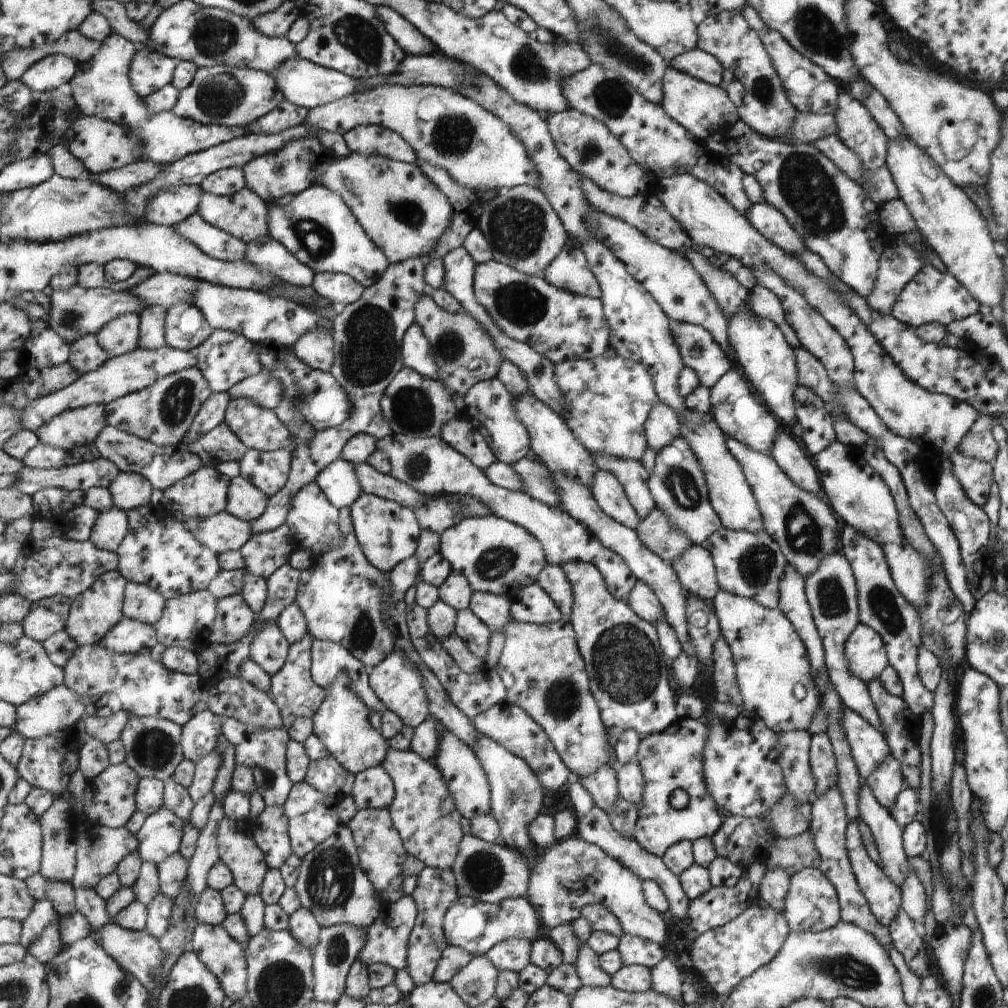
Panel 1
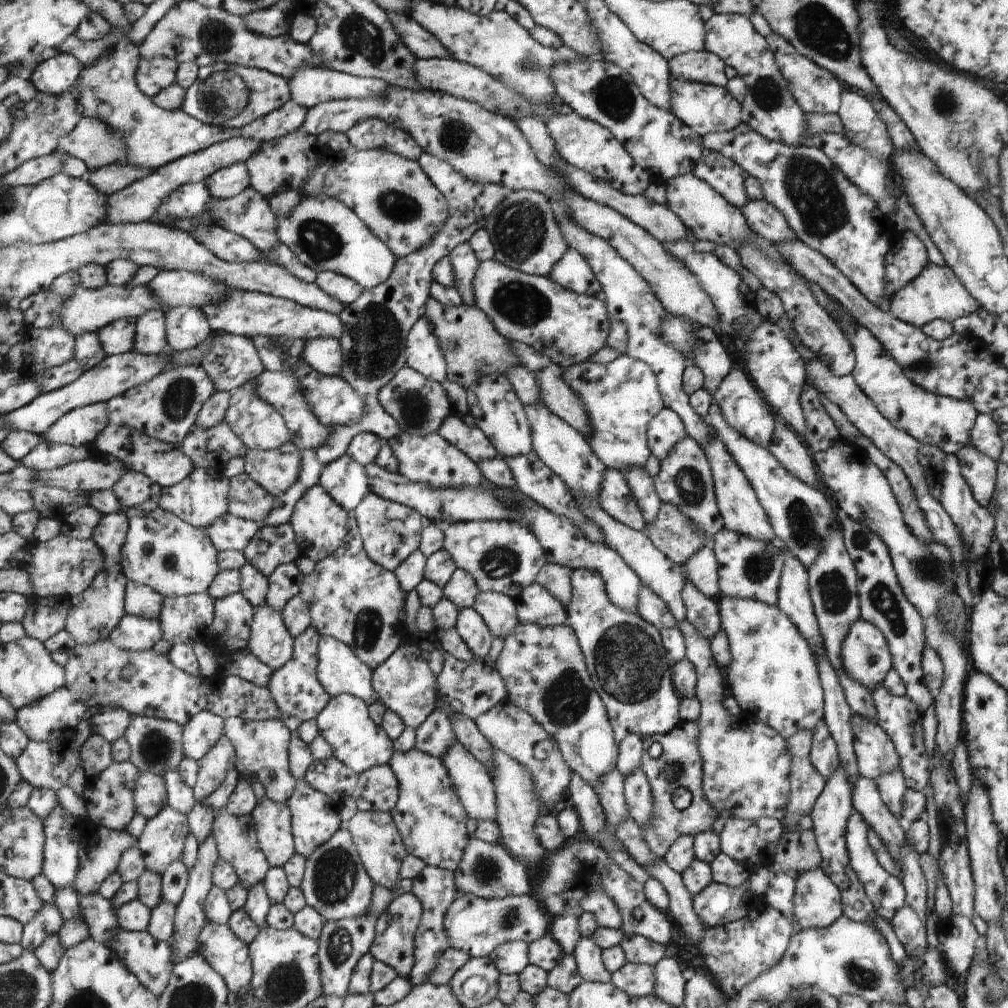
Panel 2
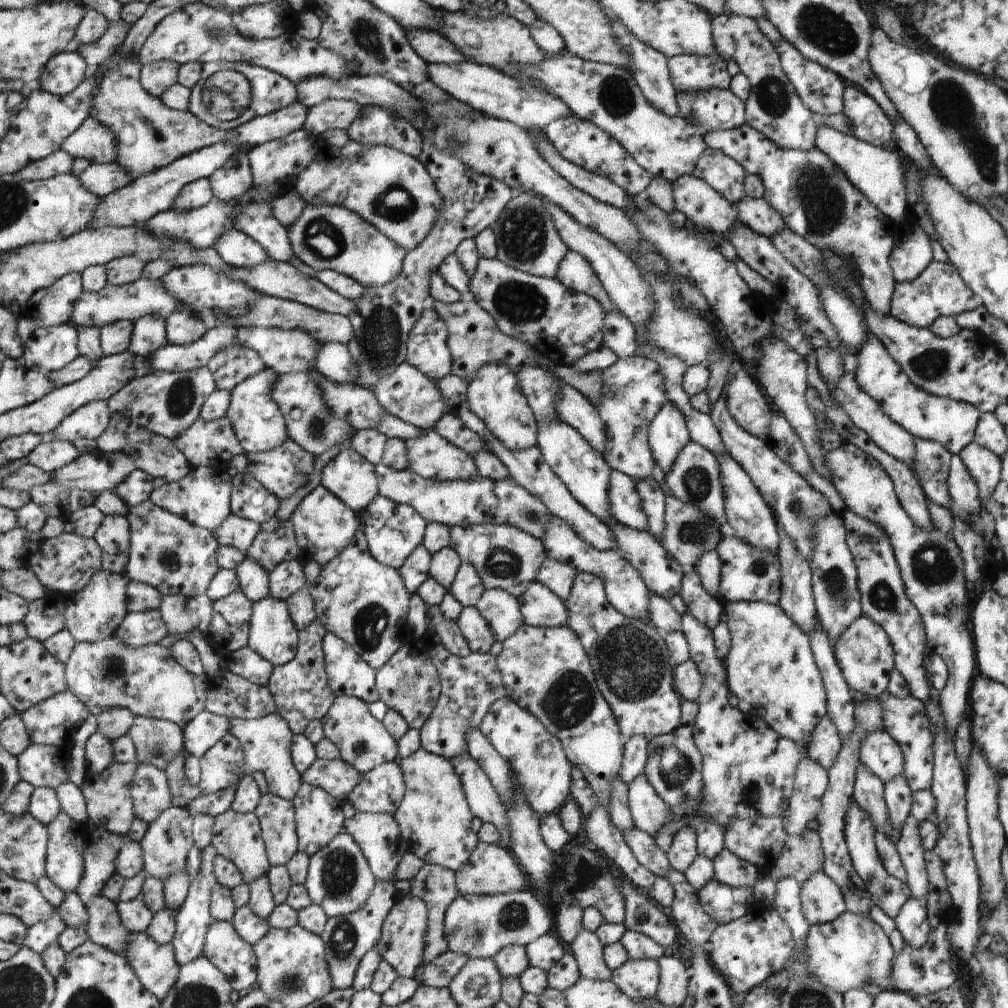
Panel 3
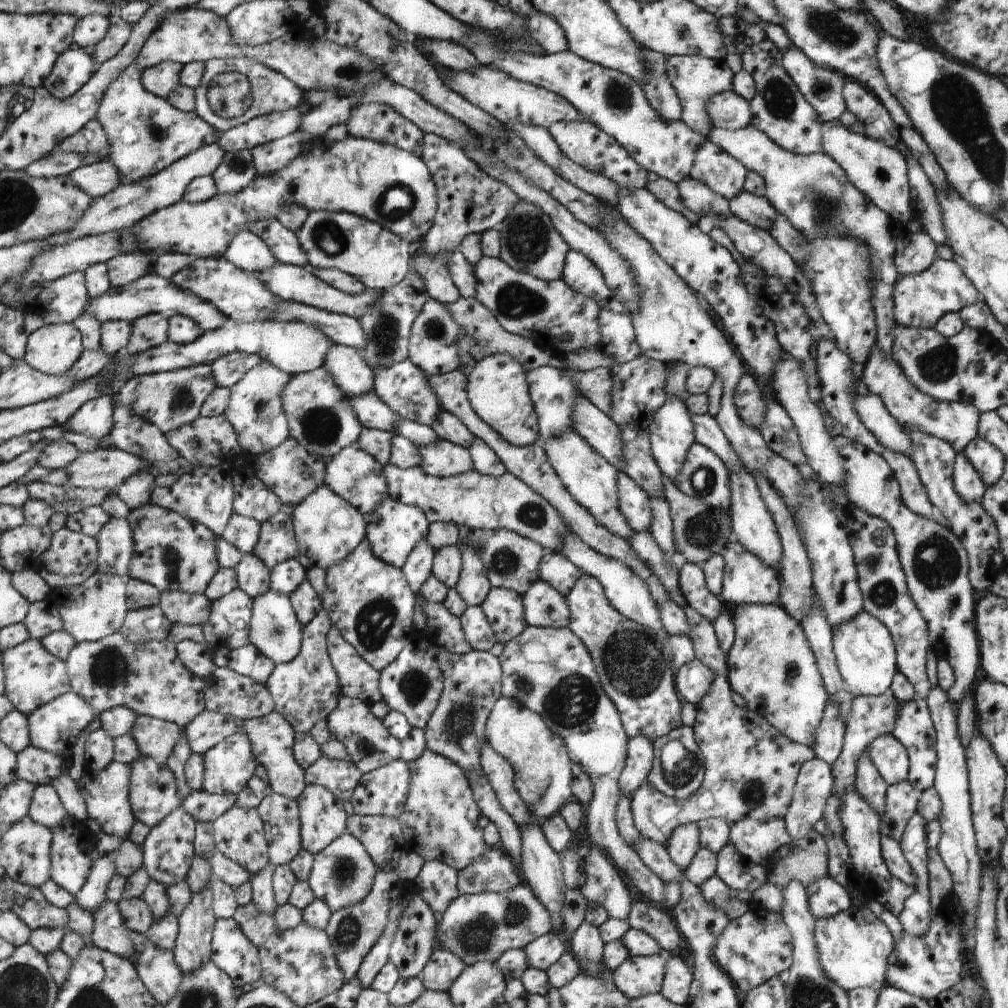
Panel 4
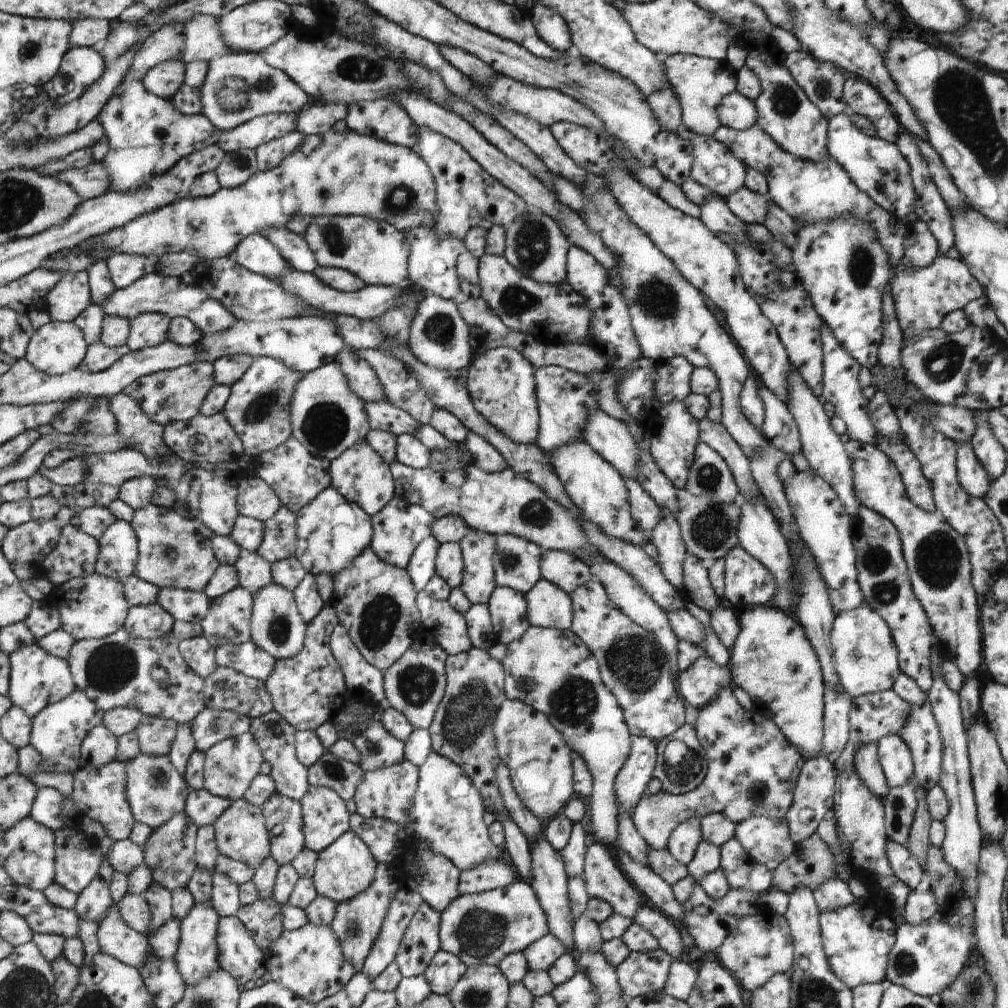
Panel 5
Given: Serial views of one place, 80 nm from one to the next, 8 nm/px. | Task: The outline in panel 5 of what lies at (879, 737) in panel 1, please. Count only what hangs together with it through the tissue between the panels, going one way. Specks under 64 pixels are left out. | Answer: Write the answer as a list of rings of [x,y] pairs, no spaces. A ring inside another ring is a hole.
[[[897,734],[886,735],[876,742],[878,758],[888,788],[912,782],[914,763],[908,746]]]

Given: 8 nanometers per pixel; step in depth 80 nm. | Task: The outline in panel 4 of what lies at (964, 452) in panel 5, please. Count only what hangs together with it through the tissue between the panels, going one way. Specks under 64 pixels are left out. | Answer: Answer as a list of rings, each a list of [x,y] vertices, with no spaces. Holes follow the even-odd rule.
[[[958,453],[953,466],[954,492],[960,496],[965,503],[979,503],[987,489],[974,470],[971,462],[968,462],[964,453]]]

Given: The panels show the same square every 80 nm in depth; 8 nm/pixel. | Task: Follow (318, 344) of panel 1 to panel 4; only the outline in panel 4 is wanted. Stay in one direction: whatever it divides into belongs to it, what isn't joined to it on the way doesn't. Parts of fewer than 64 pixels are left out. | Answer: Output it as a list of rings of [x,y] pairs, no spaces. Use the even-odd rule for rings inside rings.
[[[332,344],[329,352],[325,354],[325,362],[322,367],[332,375],[332,378],[340,386],[341,391],[346,395],[361,395],[373,388],[375,379],[373,370],[366,364],[362,354],[356,349],[346,345]]]

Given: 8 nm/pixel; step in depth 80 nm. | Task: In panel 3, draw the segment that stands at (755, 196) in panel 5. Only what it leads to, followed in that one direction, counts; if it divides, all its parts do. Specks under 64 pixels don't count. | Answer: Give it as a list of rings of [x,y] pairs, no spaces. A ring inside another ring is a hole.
[[[745,195],[734,206],[736,206],[742,224],[770,240],[774,238],[775,234],[781,233],[781,230],[786,228],[781,214],[774,210],[774,207],[771,207],[763,196],[753,199]]]

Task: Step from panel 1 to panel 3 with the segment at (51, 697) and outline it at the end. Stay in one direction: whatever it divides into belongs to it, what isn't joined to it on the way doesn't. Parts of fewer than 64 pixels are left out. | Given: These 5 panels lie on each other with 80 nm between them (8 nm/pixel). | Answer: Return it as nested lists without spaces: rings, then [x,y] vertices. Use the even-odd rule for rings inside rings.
[[[67,688],[19,715],[32,743],[60,744],[68,732],[76,732],[86,720],[88,710],[84,705]]]

